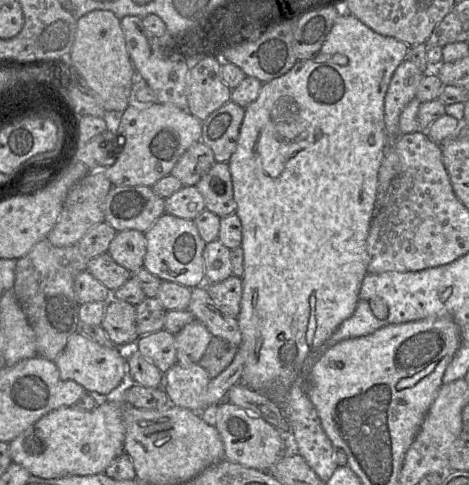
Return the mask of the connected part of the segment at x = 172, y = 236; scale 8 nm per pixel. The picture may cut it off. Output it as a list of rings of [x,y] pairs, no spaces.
[[[164,213],[154,225],[145,232],[147,252],[143,267],[162,281],[170,281],[194,288],[205,282],[203,251],[206,243],[199,235],[194,220],[183,219]]]

